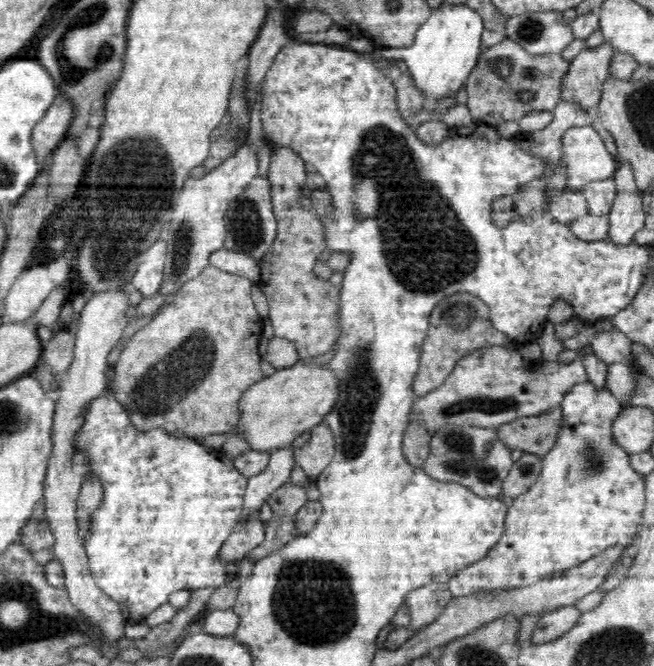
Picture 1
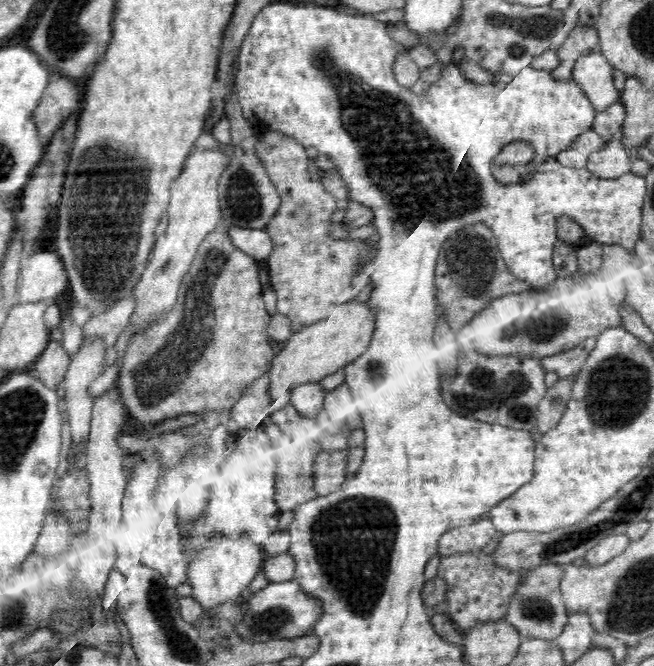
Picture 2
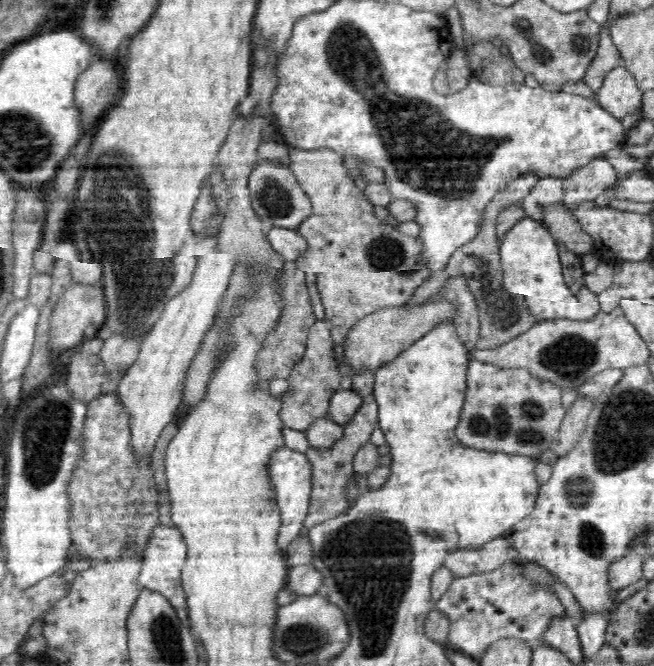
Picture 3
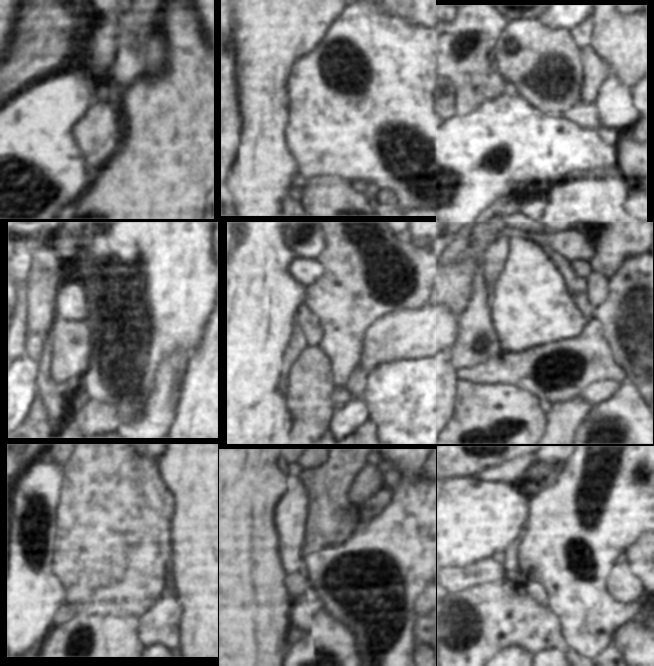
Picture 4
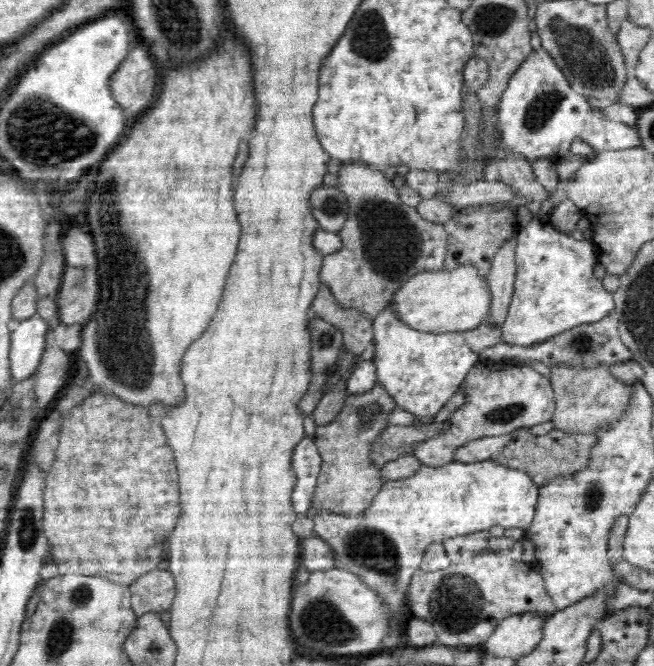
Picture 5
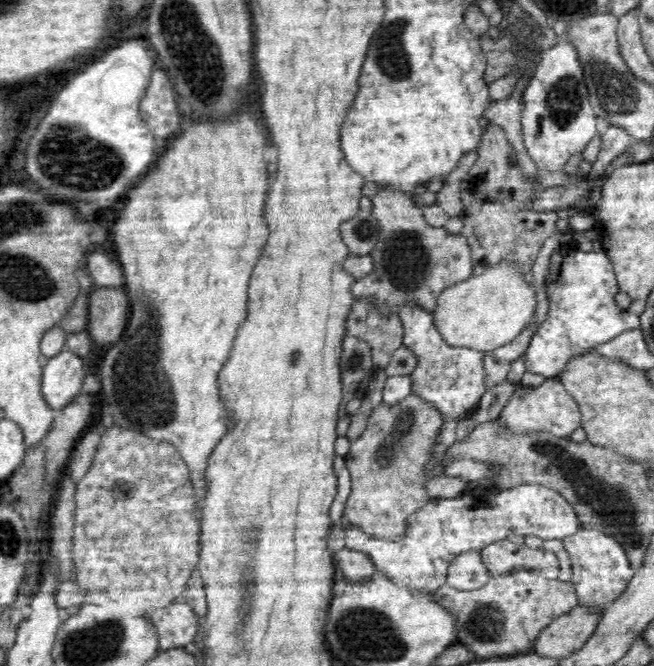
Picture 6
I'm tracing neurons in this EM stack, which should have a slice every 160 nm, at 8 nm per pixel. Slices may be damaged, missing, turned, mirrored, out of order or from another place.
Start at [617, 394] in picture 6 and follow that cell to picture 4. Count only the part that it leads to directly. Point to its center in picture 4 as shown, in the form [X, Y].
[563, 417]

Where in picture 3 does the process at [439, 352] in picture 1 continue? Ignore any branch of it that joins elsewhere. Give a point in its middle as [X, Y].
[475, 275]

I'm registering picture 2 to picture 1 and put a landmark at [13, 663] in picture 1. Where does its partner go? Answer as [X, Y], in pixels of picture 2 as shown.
[44, 649]

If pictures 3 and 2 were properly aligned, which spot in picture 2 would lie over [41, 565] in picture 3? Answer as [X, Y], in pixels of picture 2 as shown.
[12, 576]

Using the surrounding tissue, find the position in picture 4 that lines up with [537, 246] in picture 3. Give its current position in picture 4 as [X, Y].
[532, 265]

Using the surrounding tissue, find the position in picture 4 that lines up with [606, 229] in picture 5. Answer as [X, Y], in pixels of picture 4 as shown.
[590, 244]

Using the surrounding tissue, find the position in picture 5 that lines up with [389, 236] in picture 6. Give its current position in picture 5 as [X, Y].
[370, 215]

